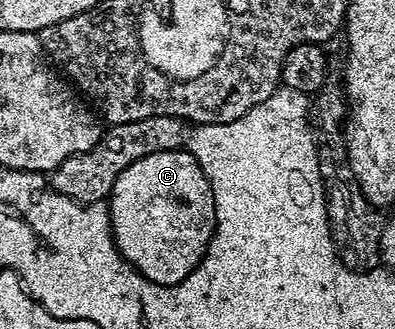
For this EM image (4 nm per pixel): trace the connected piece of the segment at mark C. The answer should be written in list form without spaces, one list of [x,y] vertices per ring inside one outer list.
[[[190,150],[156,152],[146,159],[127,163],[114,183],[112,196],[115,199],[112,225],[116,244],[129,263],[131,260],[142,265],[150,276],[158,276],[168,268],[165,255],[149,256],[150,250],[155,249],[158,231],[198,232],[198,224],[206,224],[212,218],[210,183]]]

